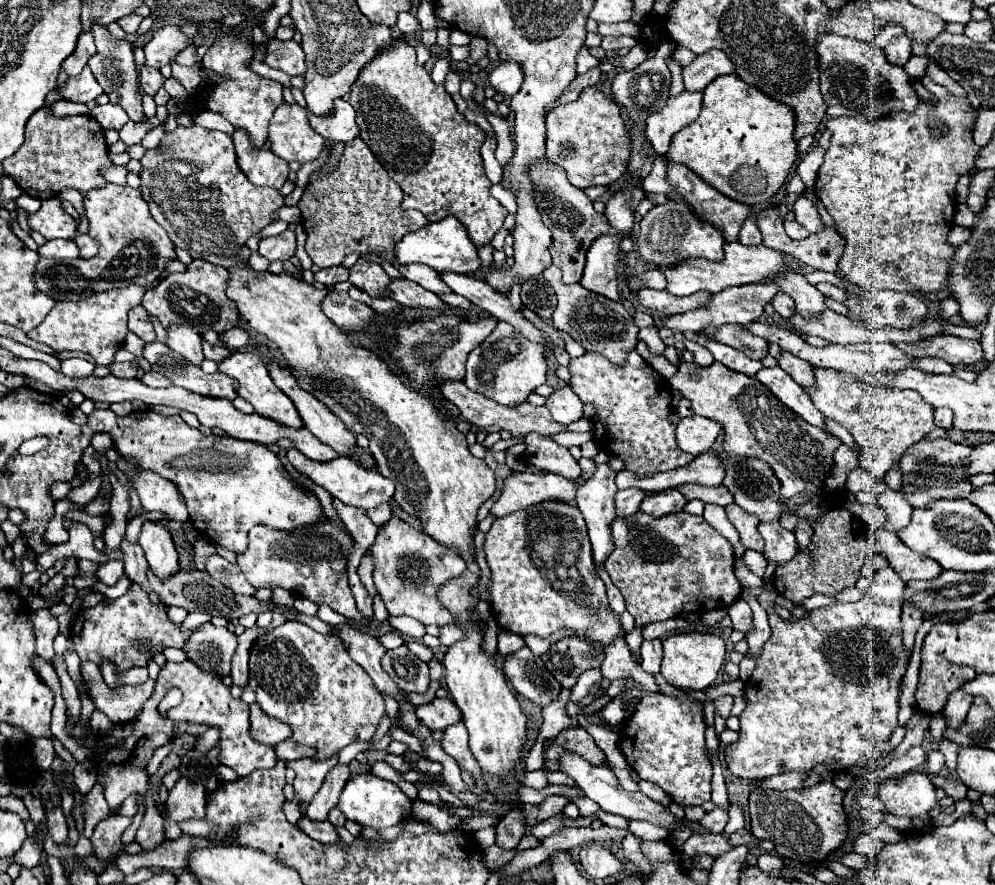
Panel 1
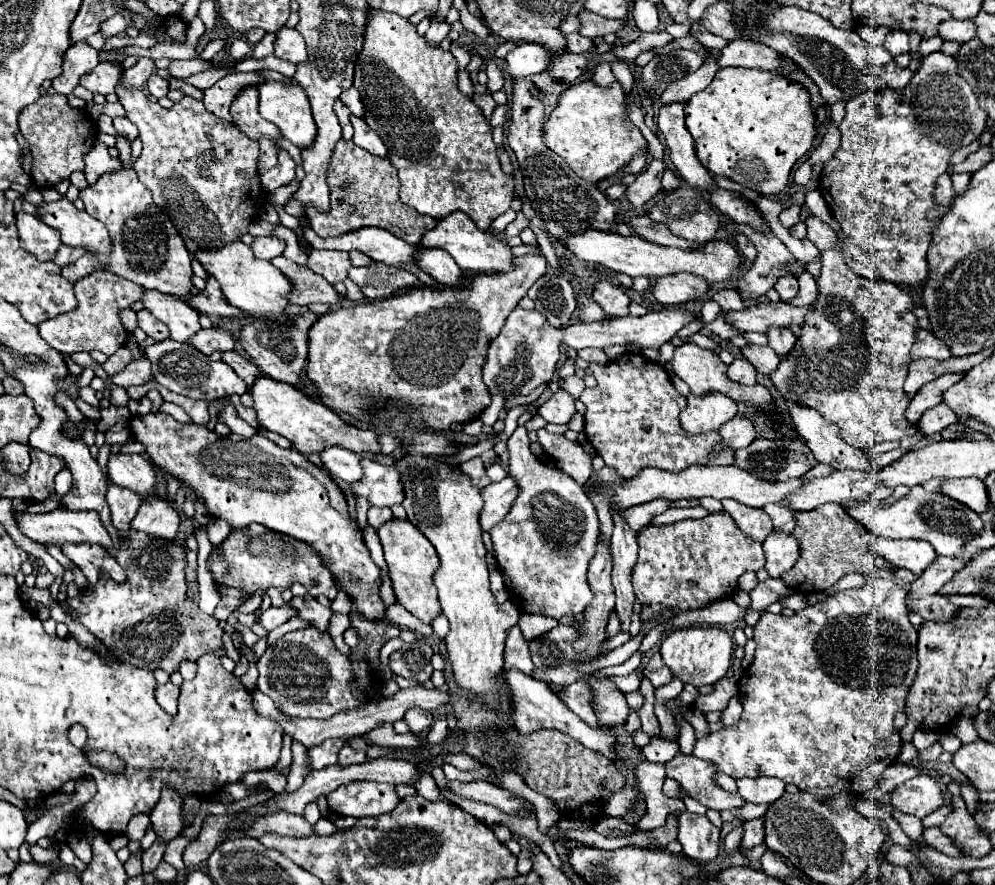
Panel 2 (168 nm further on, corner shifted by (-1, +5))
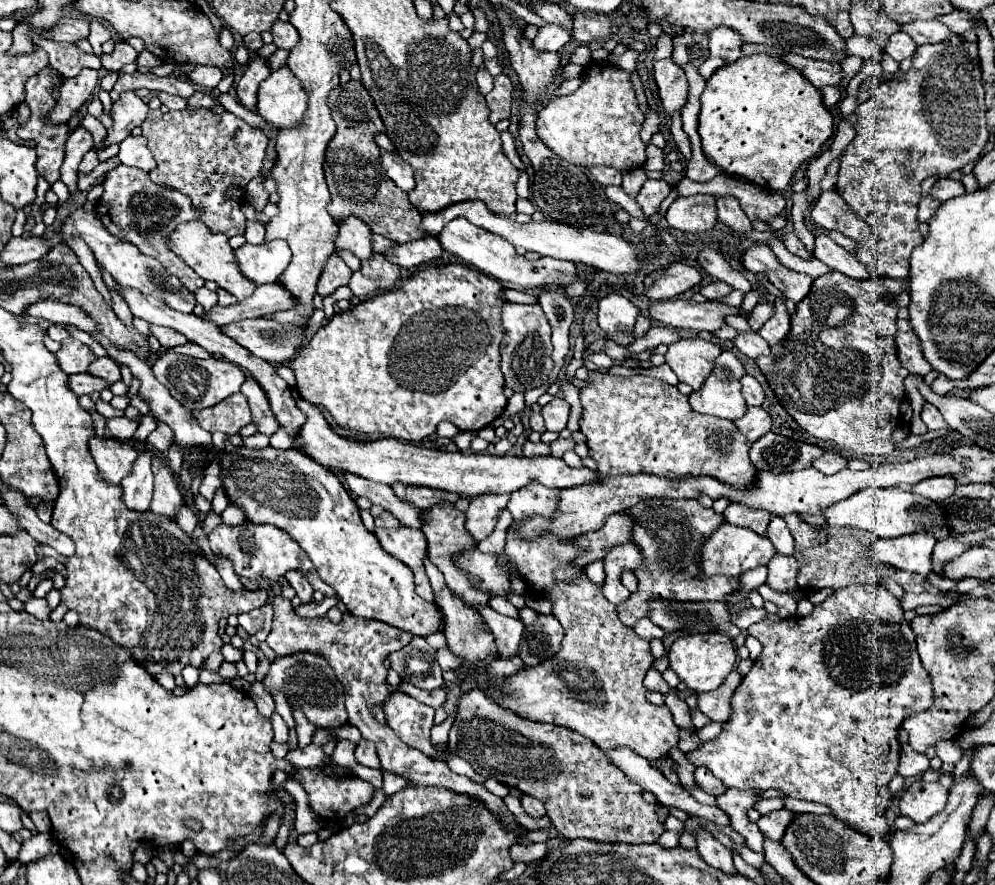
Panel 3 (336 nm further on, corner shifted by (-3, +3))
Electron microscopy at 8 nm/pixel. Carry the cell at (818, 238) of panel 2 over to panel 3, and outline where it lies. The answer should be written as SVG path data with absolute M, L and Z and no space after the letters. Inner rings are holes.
M815 235L815 251L813 251L813 255L833 271L845 273L845 275L849 275L853 279L871 279L869 269L865 269L861 263L857 263L855 257L849 251L839 247L827 235Z

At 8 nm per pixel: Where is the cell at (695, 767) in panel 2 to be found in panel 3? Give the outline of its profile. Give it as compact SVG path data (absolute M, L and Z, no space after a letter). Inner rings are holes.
M761 799L761 801L757 801L757 805L755 805L755 809L761 813L761 815L765 815L765 813L769 813L769 811L779 811L783 807L783 799Z

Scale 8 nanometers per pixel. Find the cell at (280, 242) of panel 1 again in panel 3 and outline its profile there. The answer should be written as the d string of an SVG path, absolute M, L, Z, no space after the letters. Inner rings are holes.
M273 239L261 245L249 245L245 243L235 251L237 263L241 265L241 273L255 281L257 285L277 281L279 275L289 265L289 245L287 241Z

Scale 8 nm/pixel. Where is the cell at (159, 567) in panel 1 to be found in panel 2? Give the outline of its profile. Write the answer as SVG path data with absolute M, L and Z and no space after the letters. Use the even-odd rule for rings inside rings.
M149 495L149 499L143 501L135 519L131 521L131 527L149 535L175 539L179 523L181 523L181 517L167 499L159 495Z

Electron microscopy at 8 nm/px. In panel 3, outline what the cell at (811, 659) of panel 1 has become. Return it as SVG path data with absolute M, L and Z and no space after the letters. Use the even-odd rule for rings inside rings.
M849 585L845 589L835 591L829 595L823 603L815 605L813 613L807 617L789 617L781 621L769 621L763 619L747 629L753 637L757 637L763 645L761 657L753 663L751 671L743 677L741 685L737 687L737 693L733 695L731 701L731 717L725 723L723 731L719 737L705 741L699 749L689 751L687 759L695 767L707 767L717 779L721 779L727 787L737 787L737 789L781 789L789 797L795 799L805 799L805 801L817 801L825 803L833 809L833 815L857 831L863 831L871 837L885 837L889 831L889 825L885 821L885 811L893 801L893 793L889 791L889 781L897 773L899 767L899 757L901 757L901 743L897 739L897 729L901 727L903 719L921 713L933 703L933 689L927 671L921 665L919 653L915 649L915 633L909 625L909 621L903 617L903 609L897 597L893 597L883 585Z

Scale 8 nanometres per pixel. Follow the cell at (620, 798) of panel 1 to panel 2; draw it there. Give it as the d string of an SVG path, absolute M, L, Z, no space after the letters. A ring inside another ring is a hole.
M679 813L679 843L683 845L683 853L695 861L715 861L719 855L721 847L721 835L719 829L705 817L705 815L695 815L695 813Z

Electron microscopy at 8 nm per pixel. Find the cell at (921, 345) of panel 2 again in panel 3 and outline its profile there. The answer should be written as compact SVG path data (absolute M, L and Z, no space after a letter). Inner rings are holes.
M911 331L909 333L897 333L897 353L899 353L901 365L909 373L927 375L929 371L933 371L929 361L925 361L925 357L923 357L923 349L919 345L919 339Z

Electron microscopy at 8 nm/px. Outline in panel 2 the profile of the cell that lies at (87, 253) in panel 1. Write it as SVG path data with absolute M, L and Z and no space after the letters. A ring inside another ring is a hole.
M61 245L59 251L57 251L57 255L55 255L55 259L53 259L53 263L55 263L57 267L67 267L67 265L75 263L77 257L83 257L83 255L85 255L85 251L79 249L79 247L67 247L67 245Z

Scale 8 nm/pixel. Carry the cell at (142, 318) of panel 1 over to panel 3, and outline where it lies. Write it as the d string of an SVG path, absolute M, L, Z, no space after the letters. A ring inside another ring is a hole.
M151 325L151 335L155 335L165 349L173 349L173 347L177 347L177 345L187 343L187 339L183 337L183 333L177 333L175 329L169 329L169 327Z

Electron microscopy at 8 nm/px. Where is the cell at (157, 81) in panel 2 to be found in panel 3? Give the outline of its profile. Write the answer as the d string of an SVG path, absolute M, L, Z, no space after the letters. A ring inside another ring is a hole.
M161 91L157 97L159 97L159 101L161 101L165 107L169 107L169 109L185 109L185 107L187 107L187 99L181 99L181 97L177 97L177 95L169 95L169 93Z

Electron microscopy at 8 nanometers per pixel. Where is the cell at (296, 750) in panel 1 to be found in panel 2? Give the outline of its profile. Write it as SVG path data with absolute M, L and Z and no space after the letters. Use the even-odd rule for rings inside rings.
M329 739L325 743L321 743L319 747L313 747L309 749L309 757L311 757L311 763L313 763L313 769L321 769L321 767L329 767L329 765L335 765L337 763L337 755L343 747L343 739Z

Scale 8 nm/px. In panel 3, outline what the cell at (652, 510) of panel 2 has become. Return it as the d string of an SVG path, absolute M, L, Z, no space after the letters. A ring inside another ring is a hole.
M629 513L609 515L605 525L593 533L585 533L577 539L577 545L585 549L585 555L577 559L577 565L585 567L597 559L603 559L613 547L629 543L633 537L633 519Z

